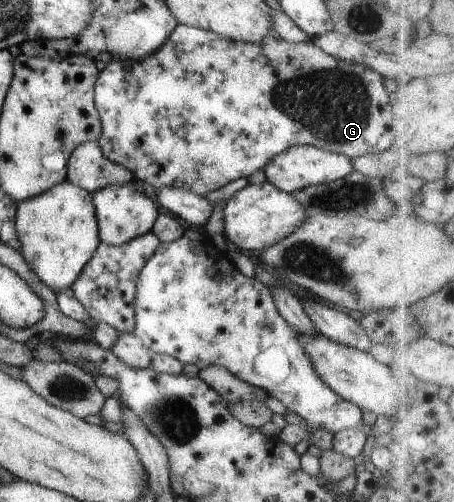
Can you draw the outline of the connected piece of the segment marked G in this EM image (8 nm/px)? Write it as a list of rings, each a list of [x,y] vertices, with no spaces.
[[[179,23],[159,50],[143,57],[143,60],[132,61],[129,70],[127,70],[127,64],[129,64],[128,60],[111,61],[98,74],[93,94],[102,124],[102,133],[96,141],[111,162],[127,168],[130,173],[133,173],[135,180],[147,182],[157,190],[163,187],[175,187],[206,197],[209,192],[221,188],[237,178],[248,179],[250,174],[261,170],[268,160],[294,146],[311,145],[323,149],[325,152],[345,155],[352,159],[366,154],[383,152],[394,145],[395,114],[392,111],[390,84],[378,72],[362,64],[331,56],[313,44],[311,40],[290,43],[269,36],[259,43],[242,43],[225,39],[211,31]]]

